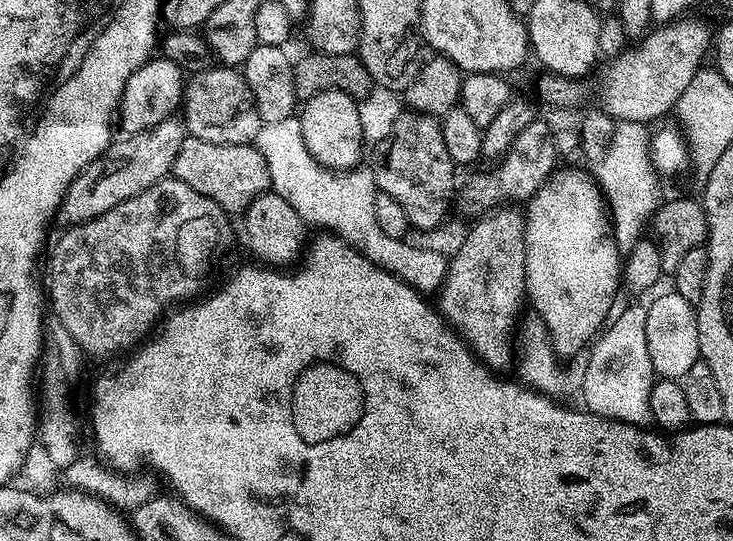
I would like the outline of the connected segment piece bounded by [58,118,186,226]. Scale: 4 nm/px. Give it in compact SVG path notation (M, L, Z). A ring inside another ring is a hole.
M173 118L163 120L150 130L120 138L124 140L117 139L109 144L103 156L83 168L64 191L58 209L61 225L90 222L106 214L106 210L114 210L118 202L126 202L126 198L134 198L134 194L142 194L142 190L154 186L154 182L165 179L171 173L174 158L178 158L178 150L182 147L185 135L183 119Z

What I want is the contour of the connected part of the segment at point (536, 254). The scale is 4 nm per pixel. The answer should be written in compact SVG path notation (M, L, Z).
M562 172L543 184L527 205L524 286L527 299L530 304L532 300L536 310L535 315L548 329L553 347L562 354L580 354L595 341L613 315L616 291L619 293L622 288L622 255L615 244L613 222L606 211L599 185L576 172Z

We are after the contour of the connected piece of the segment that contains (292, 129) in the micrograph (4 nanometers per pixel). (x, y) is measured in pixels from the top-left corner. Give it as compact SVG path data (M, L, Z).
M295 115L285 118L283 122L261 124L254 141L256 149L266 158L266 170L270 170L270 188L277 192L294 210L298 210L298 218L302 218L305 225L318 224L322 230L333 230L337 235L347 240L352 247L358 249L367 260L374 262L382 270L394 274L399 280L404 280L421 294L435 293L443 285L448 275L449 257L435 252L432 248L416 249L408 244L407 239L389 238L382 234L382 226L378 226L378 217L374 214L374 198L377 194L376 173L371 167L357 166L347 170L329 168L312 153L312 149L304 141L302 126Z

